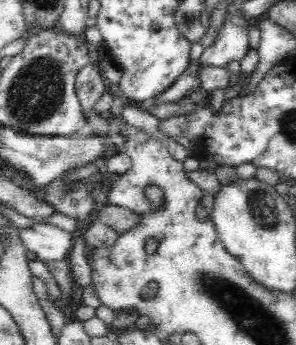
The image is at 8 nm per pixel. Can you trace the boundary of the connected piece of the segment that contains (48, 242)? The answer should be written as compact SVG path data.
M35 225L19 230L20 241L35 254L36 258L45 263L63 260L69 261L73 242L71 233L67 233L53 225Z

